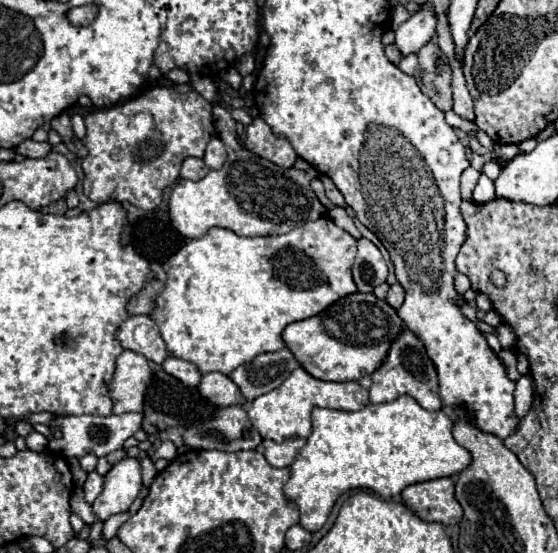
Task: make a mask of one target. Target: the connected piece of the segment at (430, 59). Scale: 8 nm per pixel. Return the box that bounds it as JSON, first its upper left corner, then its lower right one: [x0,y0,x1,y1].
[414,42,452,112]

